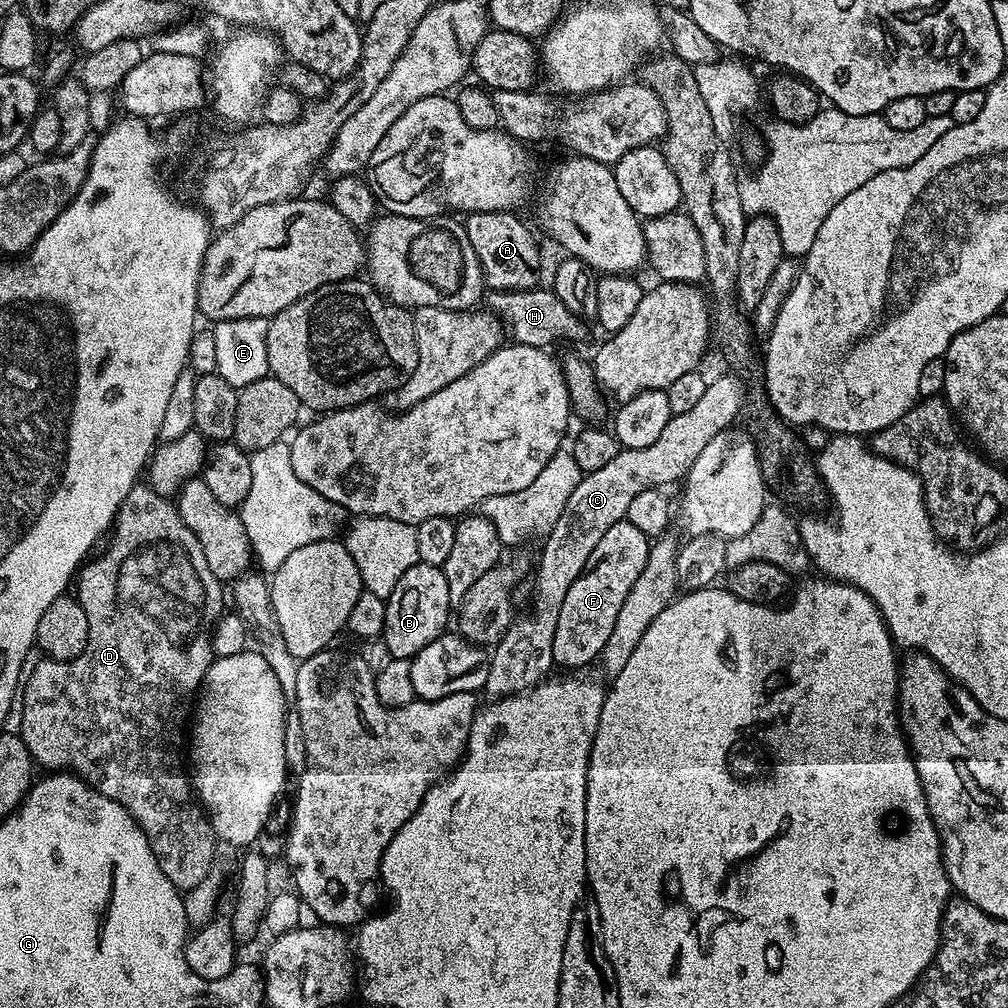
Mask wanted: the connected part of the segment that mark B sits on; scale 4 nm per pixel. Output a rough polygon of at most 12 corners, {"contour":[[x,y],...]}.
{"contour":[[410,566],[384,606],[382,641],[411,660],[445,635],[443,567]]}

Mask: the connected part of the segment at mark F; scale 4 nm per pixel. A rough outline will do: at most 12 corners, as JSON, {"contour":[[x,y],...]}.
{"contour":[[626,518],[566,590],[552,662],[603,653],[650,537]]}

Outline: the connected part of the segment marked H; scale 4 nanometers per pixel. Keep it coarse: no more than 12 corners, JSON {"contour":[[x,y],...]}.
{"contour":[[544,286],[489,291],[487,311],[515,343],[580,340],[579,320]]}

